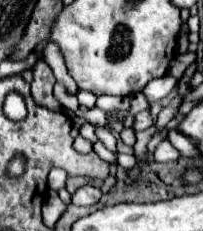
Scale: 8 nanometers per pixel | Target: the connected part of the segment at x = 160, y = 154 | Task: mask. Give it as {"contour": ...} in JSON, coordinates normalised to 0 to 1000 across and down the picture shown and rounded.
{"contour":[[[798,602],[759,654],[759,688],[768,697],[867,697],[867,688],[887,688],[887,662],[828,602]]]}

